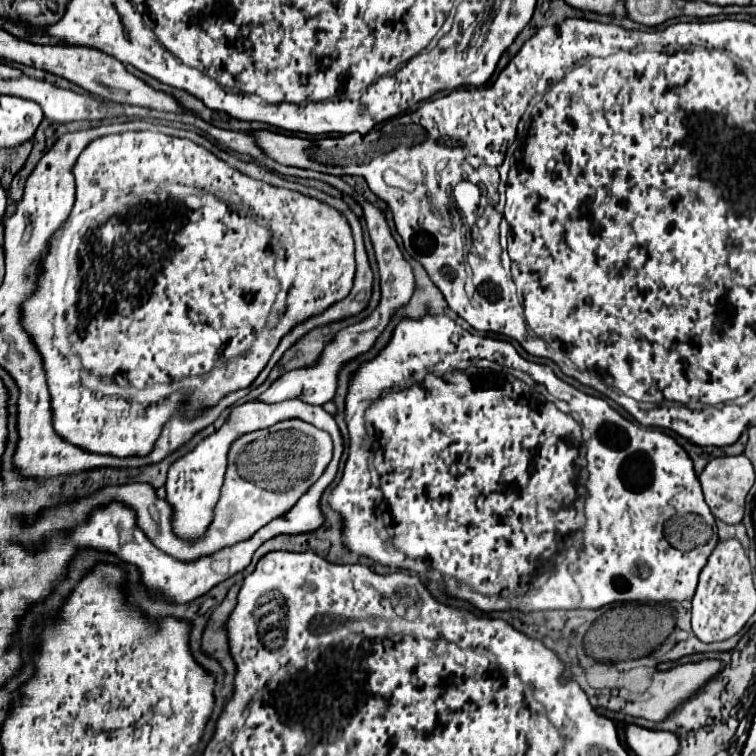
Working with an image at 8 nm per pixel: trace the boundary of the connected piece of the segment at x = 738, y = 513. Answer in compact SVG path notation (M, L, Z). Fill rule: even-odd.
M744 454L712 458L706 464L706 468L702 470L700 482L702 482L702 492L706 498L706 504L710 506L714 518L718 518L726 524L742 522L742 516L745 513L746 494L754 484L754 468L752 468L752 462Z

